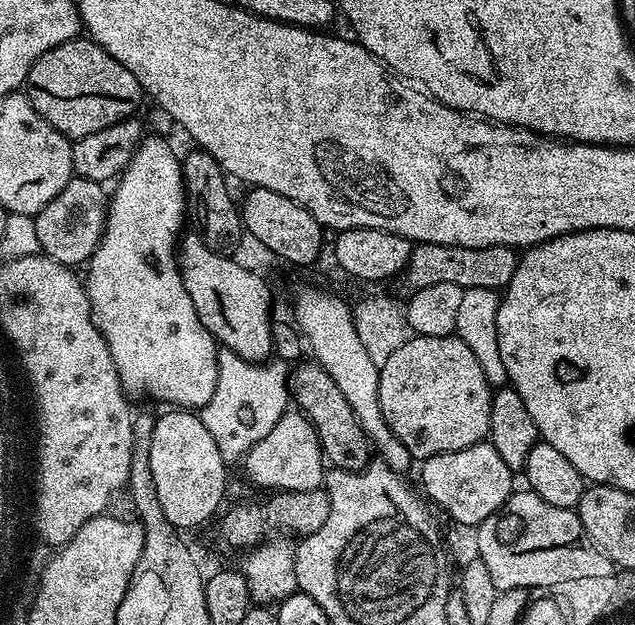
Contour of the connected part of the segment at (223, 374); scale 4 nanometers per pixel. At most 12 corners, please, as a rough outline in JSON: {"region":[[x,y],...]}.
{"region":[[217,353],[199,407],[225,463],[243,459],[289,409],[275,361]]}

